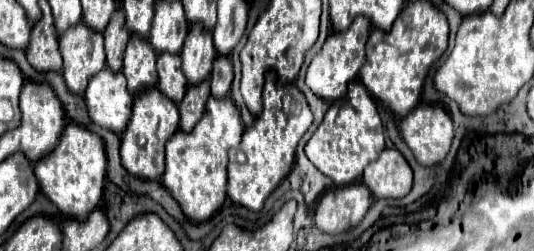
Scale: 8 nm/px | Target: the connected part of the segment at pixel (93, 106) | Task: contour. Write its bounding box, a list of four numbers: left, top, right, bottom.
[84,68,132,134]

